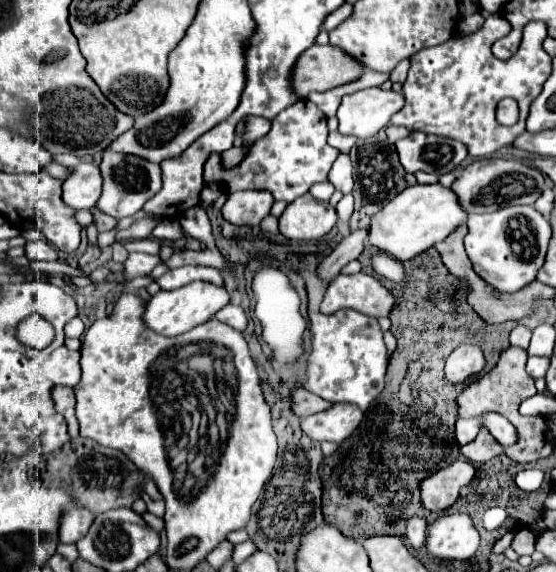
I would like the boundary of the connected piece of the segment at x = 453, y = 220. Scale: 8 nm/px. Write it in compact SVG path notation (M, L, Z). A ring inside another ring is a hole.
M440 183L434 185L412 185L406 191L398 193L390 203L386 203L378 213L370 217L368 241L374 249L392 255L398 261L408 261L418 253L432 247L436 241L448 237L460 223L466 221L466 213L458 207L458 199L448 187Z

